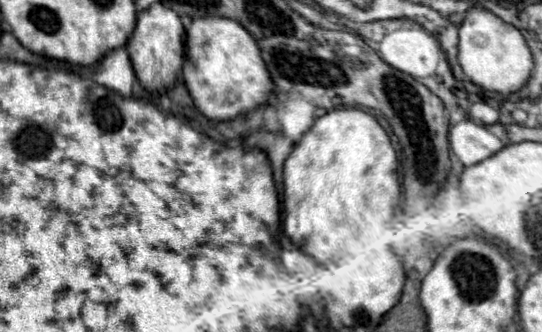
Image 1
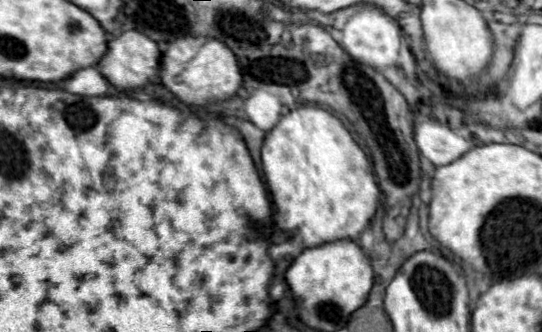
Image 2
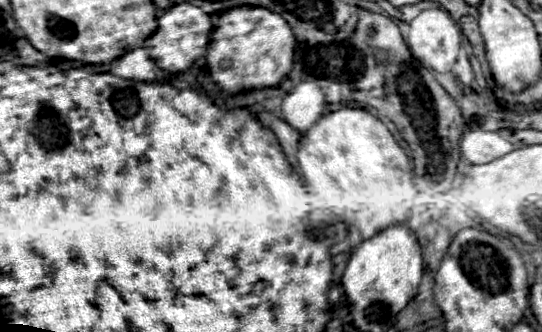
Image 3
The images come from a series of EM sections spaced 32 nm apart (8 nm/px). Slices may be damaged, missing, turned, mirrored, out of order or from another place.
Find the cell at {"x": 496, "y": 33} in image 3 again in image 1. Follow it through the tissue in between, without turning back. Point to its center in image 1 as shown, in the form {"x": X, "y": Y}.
{"x": 493, "y": 55}

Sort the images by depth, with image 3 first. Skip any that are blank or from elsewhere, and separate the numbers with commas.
3, 2, 1

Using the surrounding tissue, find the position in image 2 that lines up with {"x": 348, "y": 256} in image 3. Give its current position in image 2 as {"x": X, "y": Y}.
{"x": 292, "y": 256}

